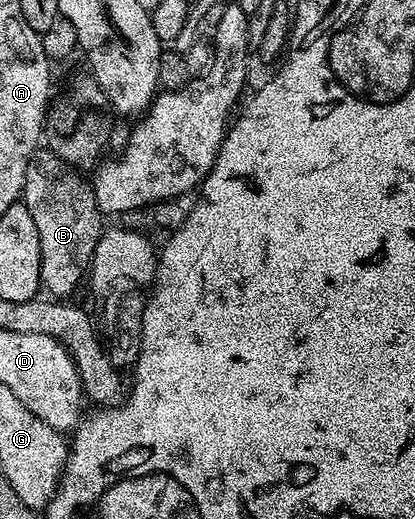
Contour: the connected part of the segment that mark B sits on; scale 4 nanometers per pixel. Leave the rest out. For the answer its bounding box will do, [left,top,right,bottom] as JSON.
[22,148,102,300]

